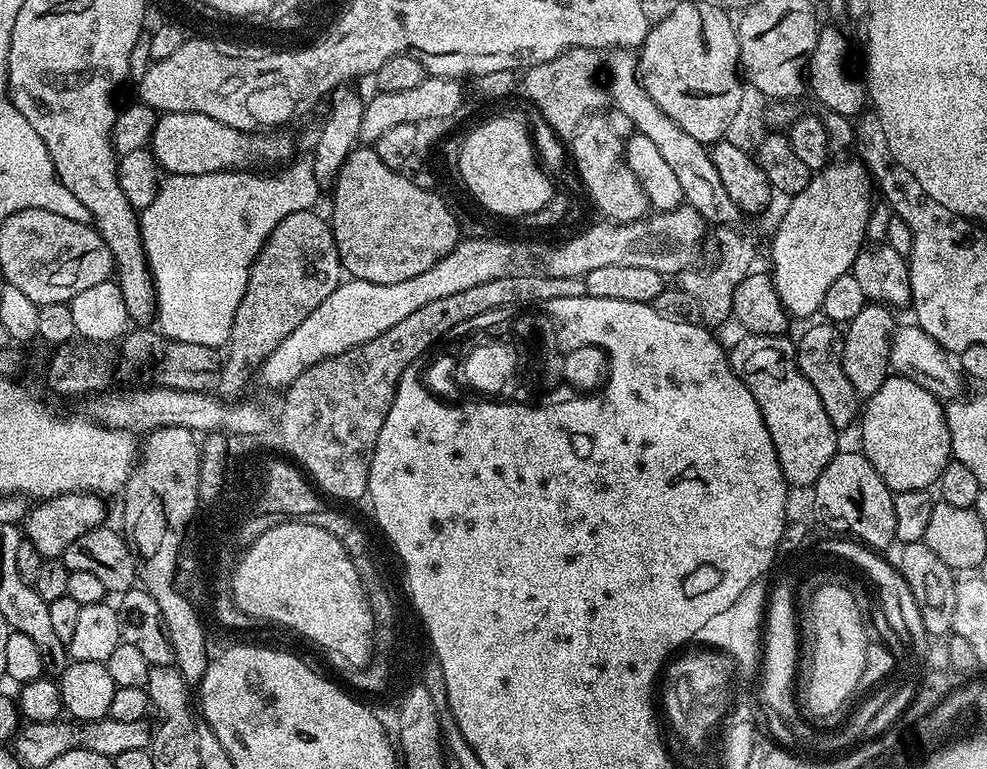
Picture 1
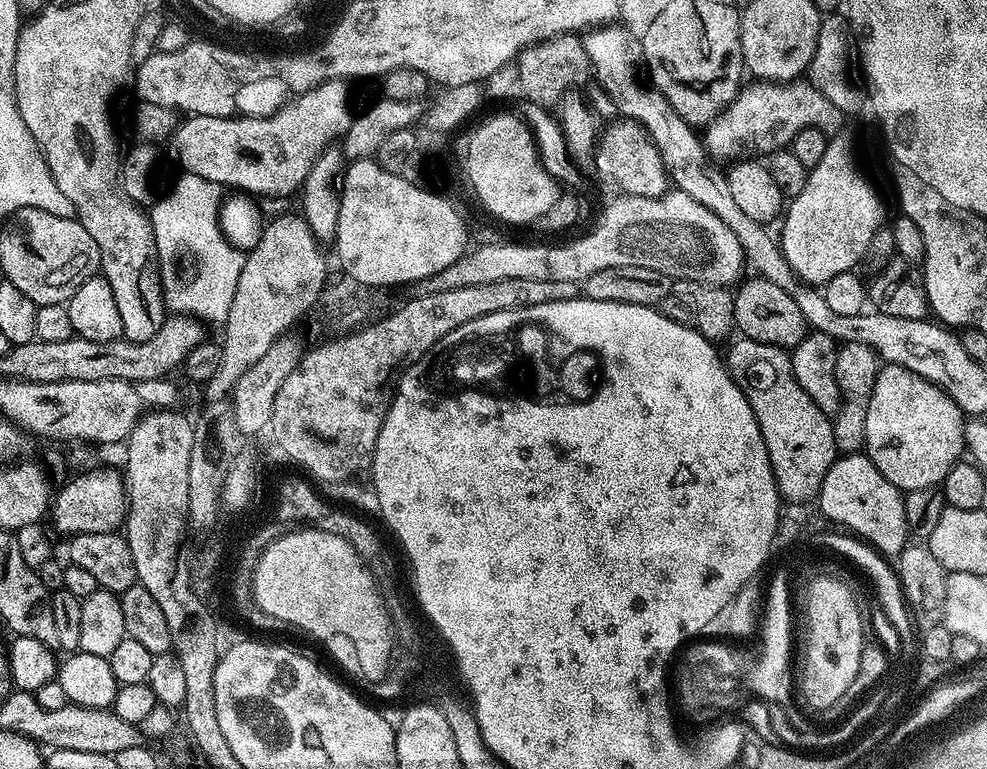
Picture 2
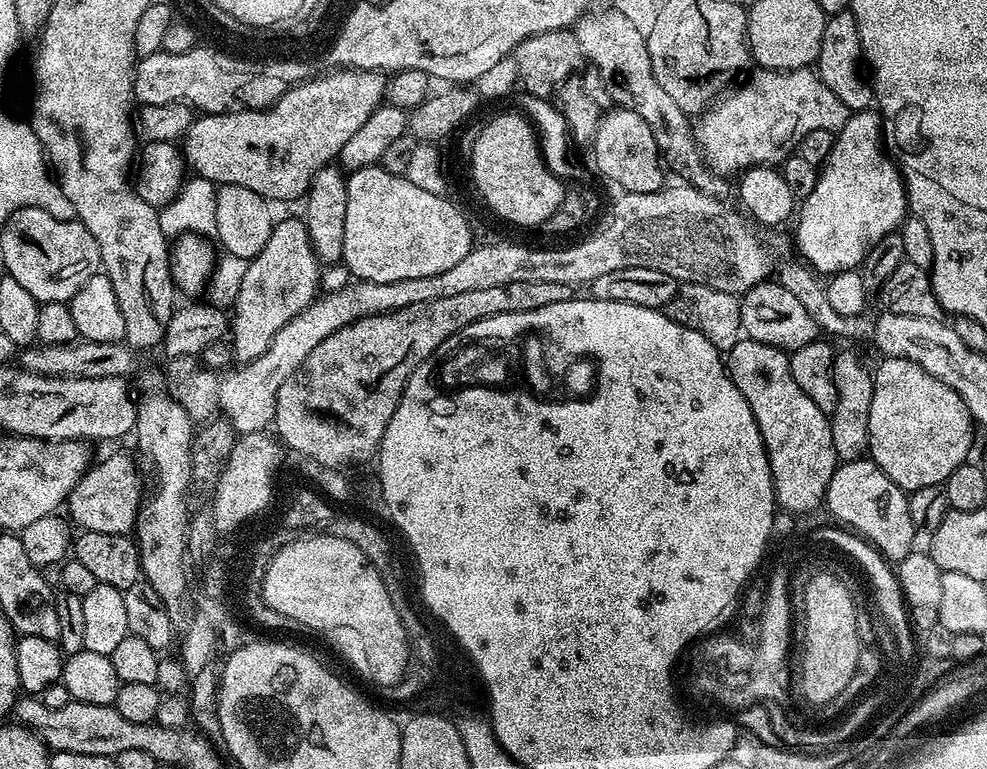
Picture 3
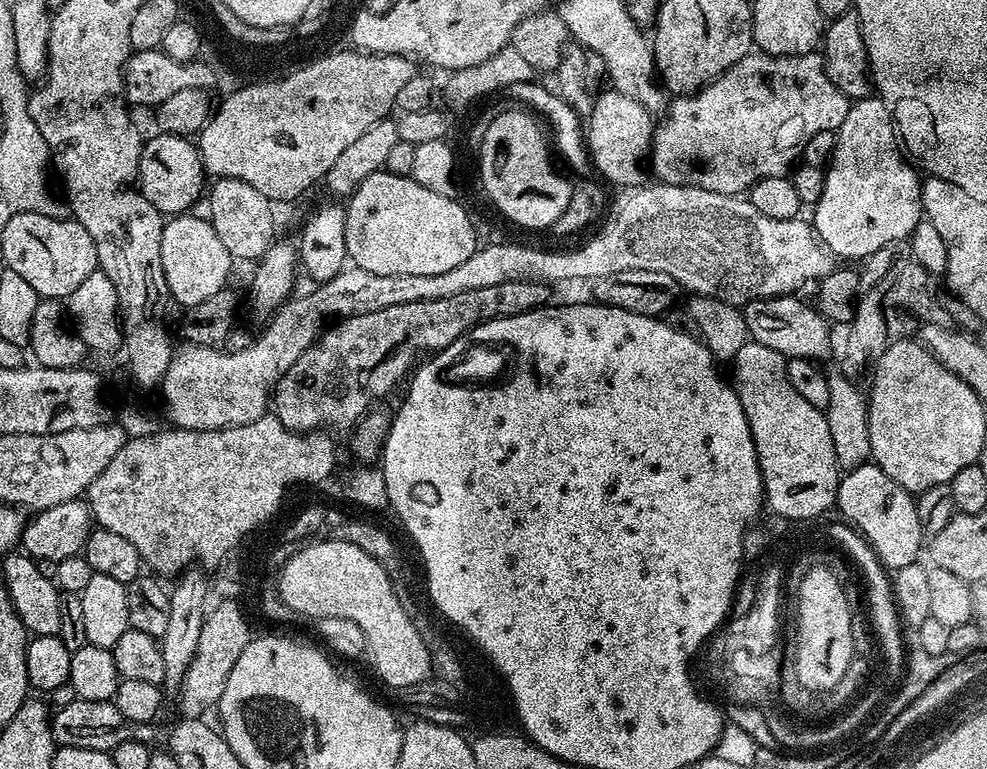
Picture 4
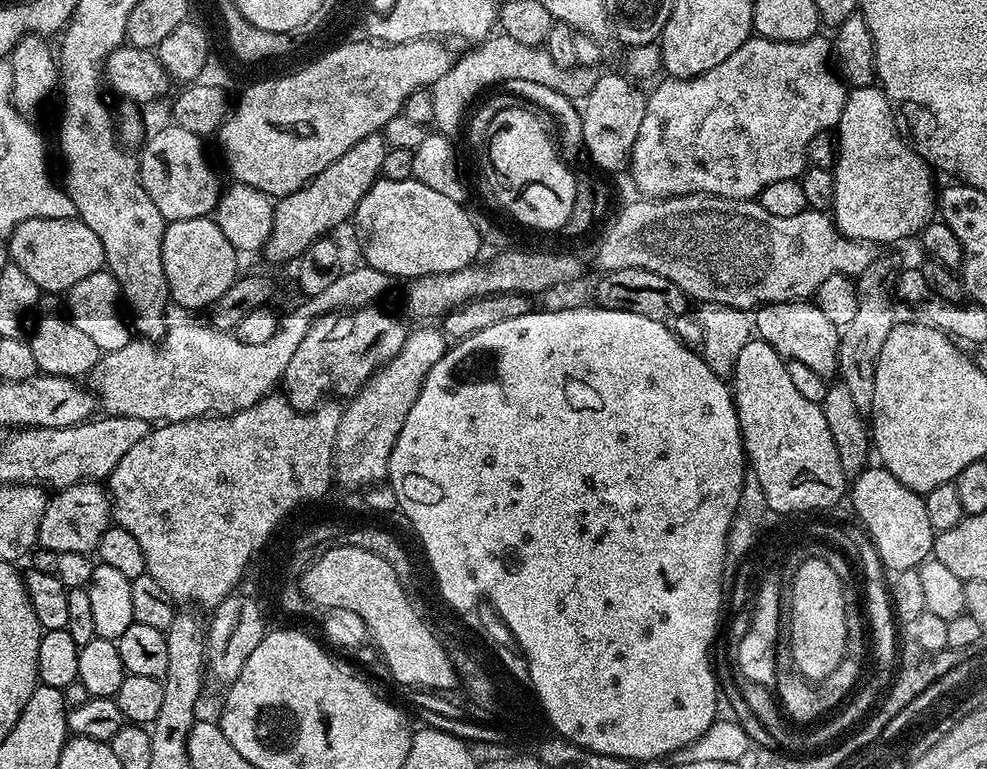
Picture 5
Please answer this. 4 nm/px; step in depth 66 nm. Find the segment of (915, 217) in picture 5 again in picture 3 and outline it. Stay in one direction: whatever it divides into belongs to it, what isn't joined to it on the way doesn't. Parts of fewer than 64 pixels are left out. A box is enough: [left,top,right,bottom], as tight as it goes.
[794,111,908,274]

